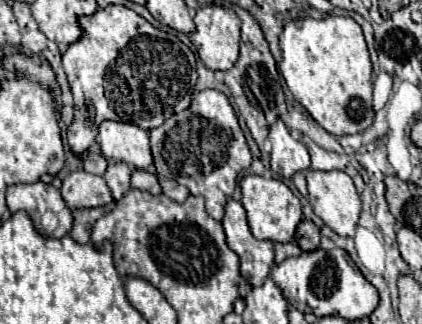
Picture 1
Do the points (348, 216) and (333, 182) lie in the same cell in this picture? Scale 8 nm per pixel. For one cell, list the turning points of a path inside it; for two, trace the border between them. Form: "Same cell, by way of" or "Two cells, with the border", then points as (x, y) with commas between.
Same cell, by way of (343, 199)

